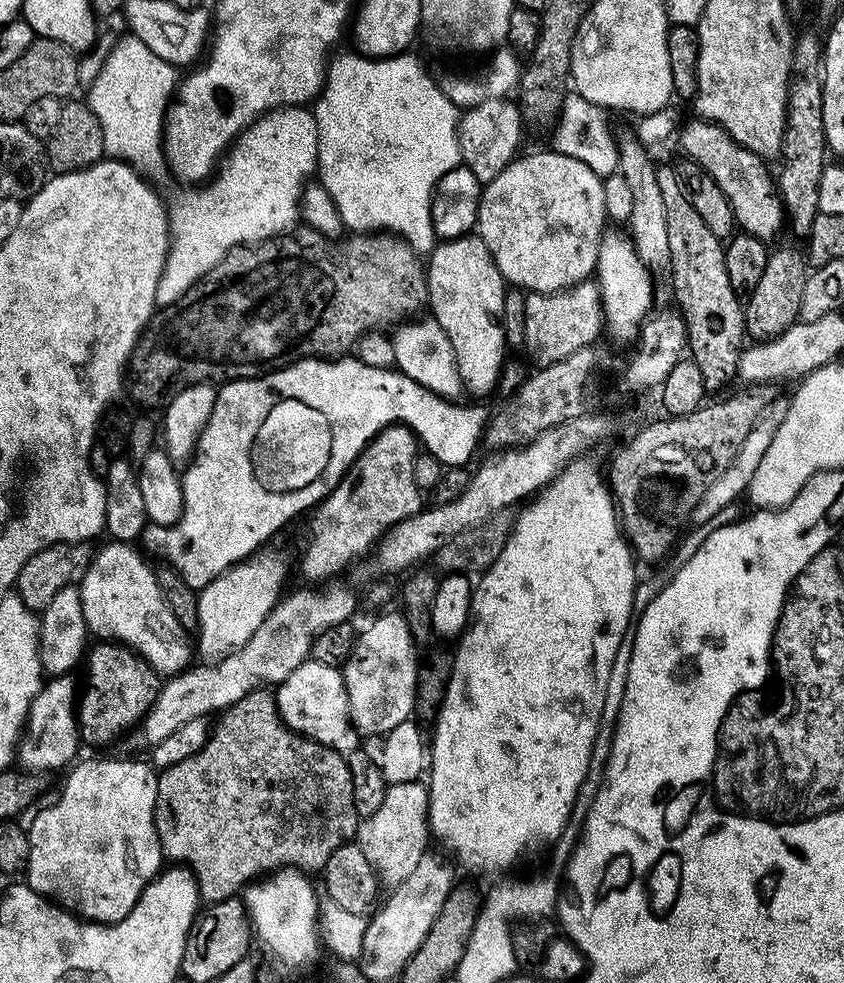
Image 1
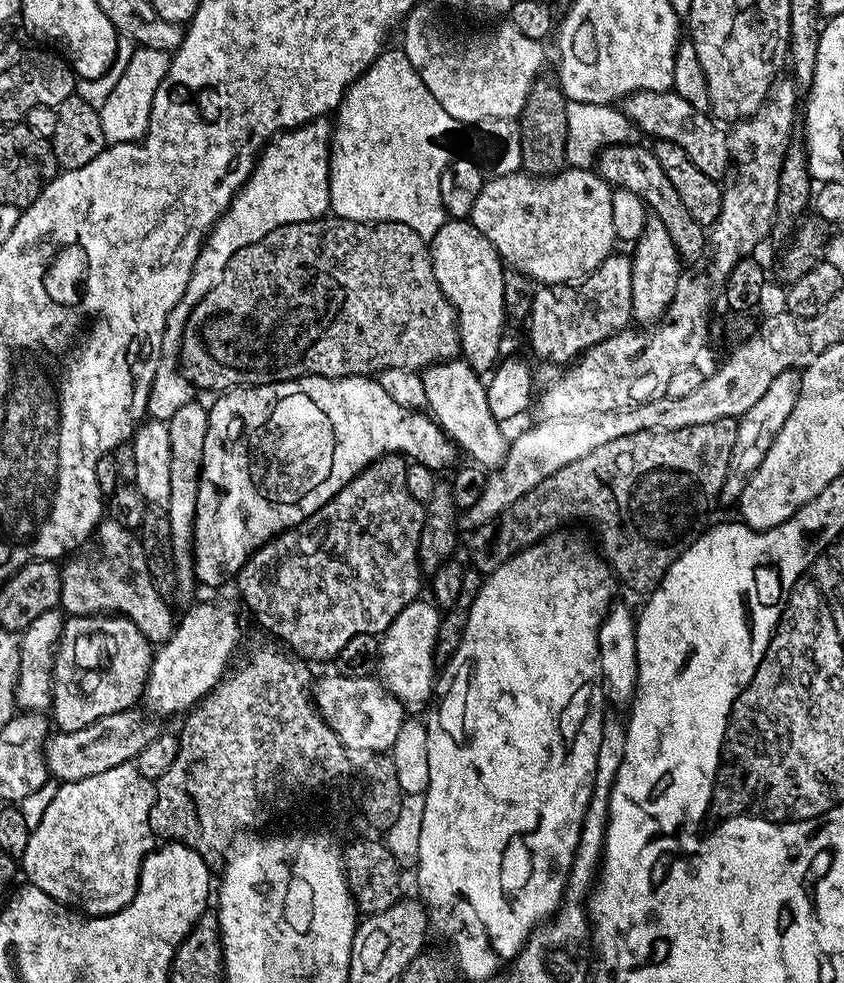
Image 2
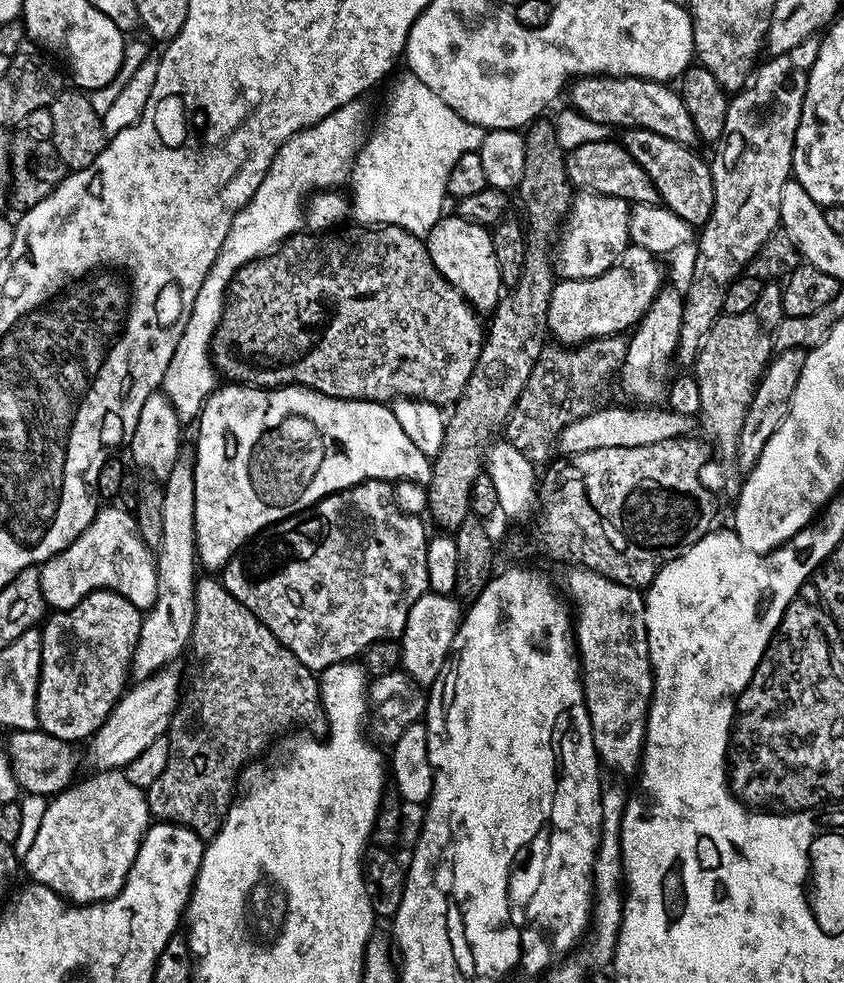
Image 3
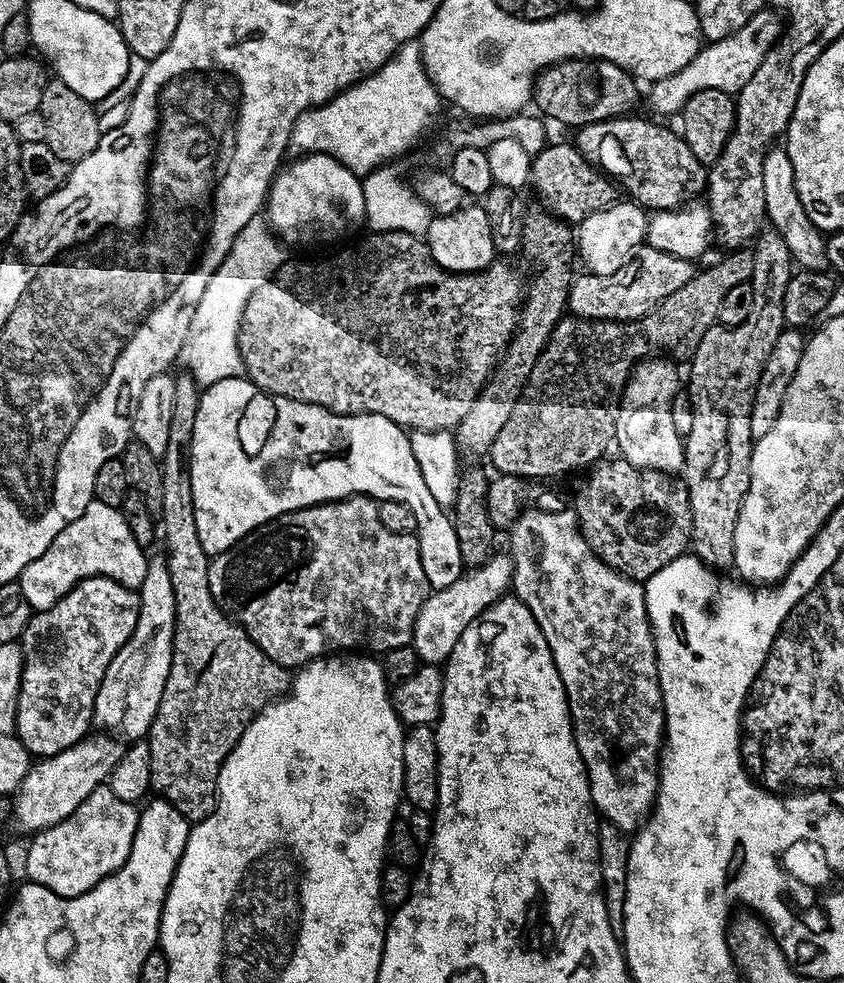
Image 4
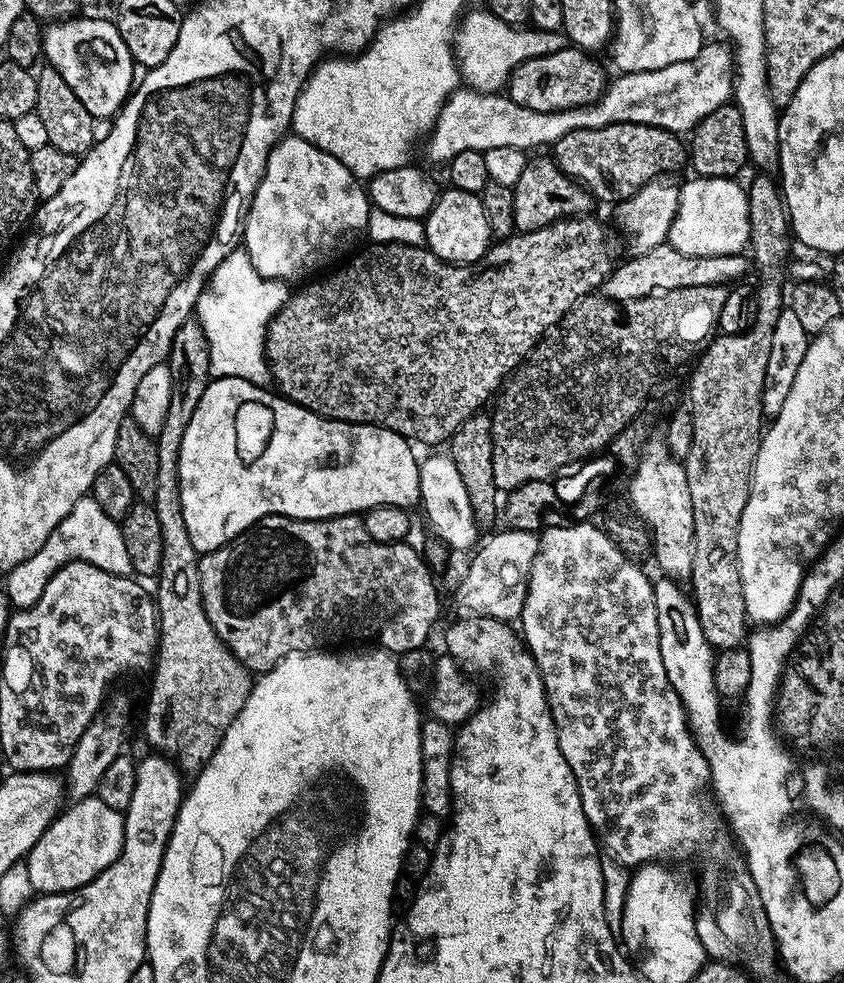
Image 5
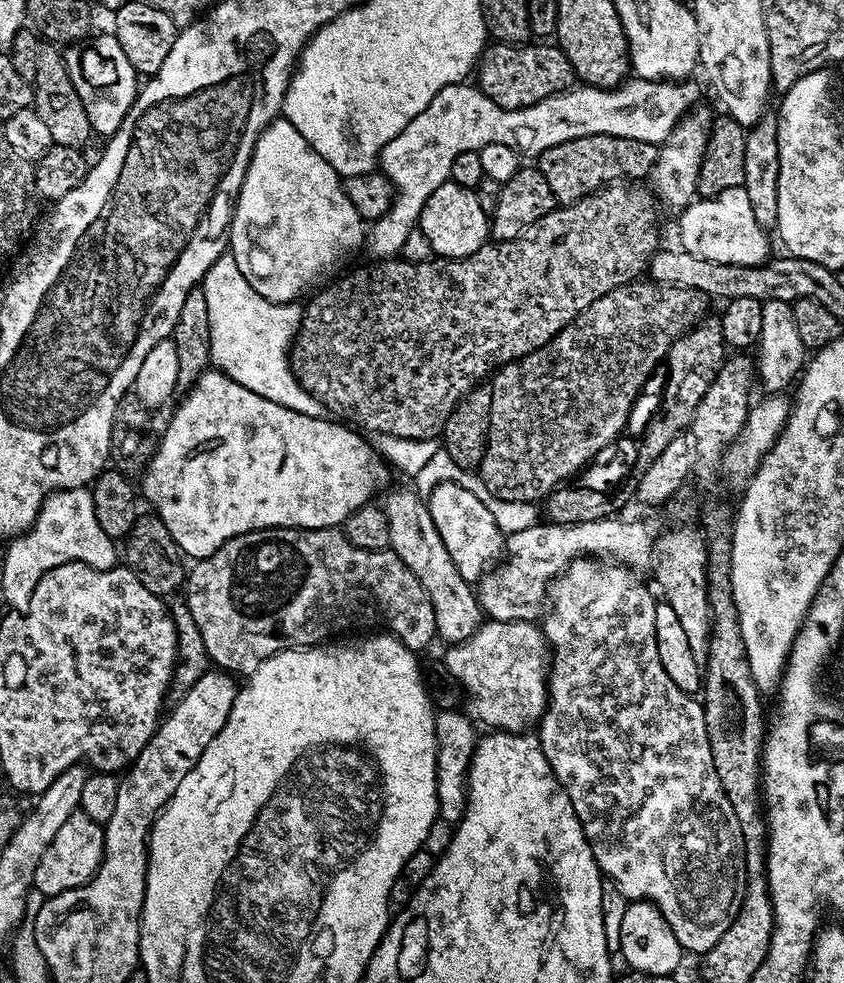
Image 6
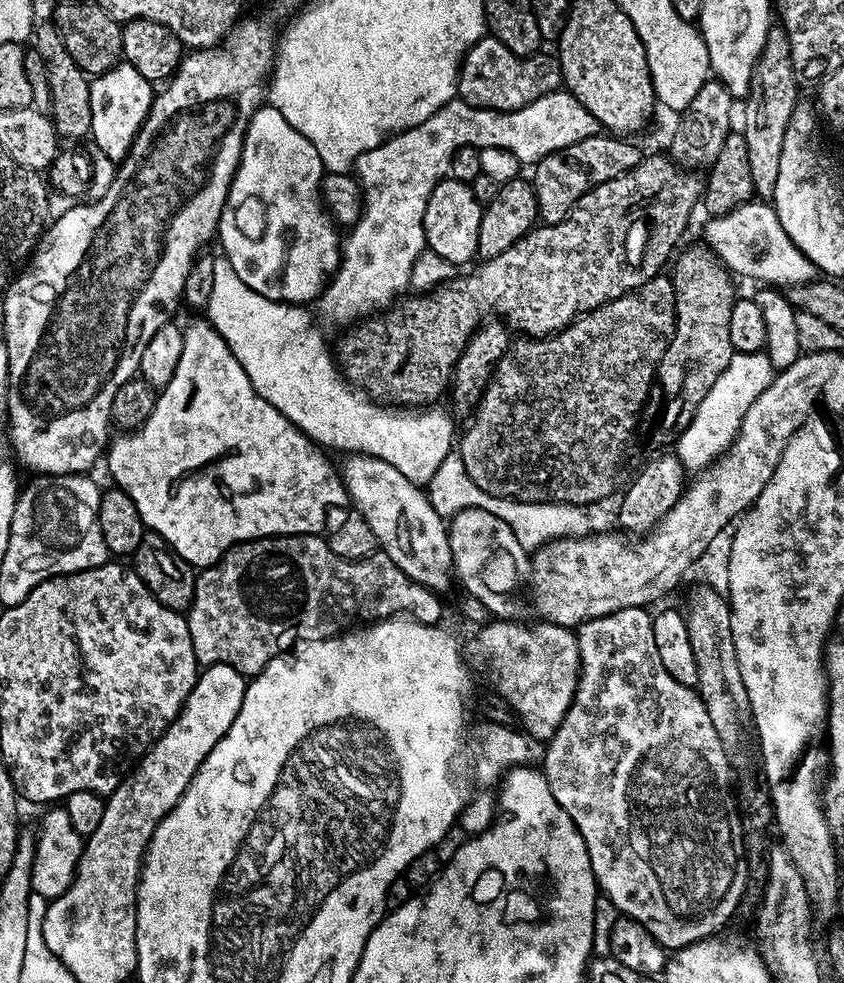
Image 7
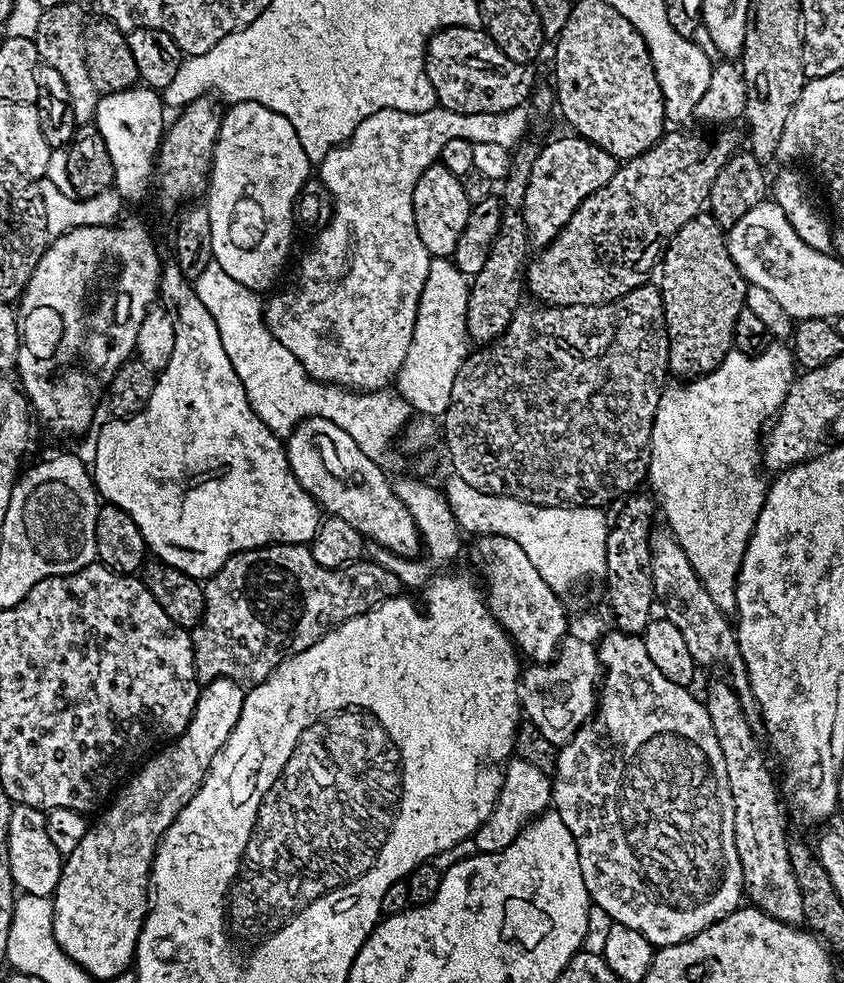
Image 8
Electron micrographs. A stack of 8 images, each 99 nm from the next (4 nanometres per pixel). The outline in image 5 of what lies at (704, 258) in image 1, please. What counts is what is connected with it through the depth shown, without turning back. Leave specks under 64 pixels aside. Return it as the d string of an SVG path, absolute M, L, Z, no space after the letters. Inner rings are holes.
M536 154L529 159L526 170L522 170L518 182L512 187L512 193L514 229L517 233L533 232L559 220L568 220L571 216L586 216L593 211L592 193L583 184L570 179L548 154Z

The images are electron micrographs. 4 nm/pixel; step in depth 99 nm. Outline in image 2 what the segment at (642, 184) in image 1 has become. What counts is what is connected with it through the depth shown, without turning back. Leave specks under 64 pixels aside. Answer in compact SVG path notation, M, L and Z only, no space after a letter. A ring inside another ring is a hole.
M654 214L649 215L642 234L634 241L633 248L636 249L630 252L632 261L632 320L640 326L651 326L668 311L670 302L674 298L674 290L678 290L678 278L682 271L682 257L678 254L666 226L662 226L662 222Z

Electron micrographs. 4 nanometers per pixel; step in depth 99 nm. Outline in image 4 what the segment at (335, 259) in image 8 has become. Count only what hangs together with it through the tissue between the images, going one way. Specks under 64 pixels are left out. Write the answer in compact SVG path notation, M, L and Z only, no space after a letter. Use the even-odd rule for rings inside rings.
M765 6L755 12L734 34L721 40L705 43L700 53L678 74L670 74L666 78L655 81L648 92L648 104L656 112L668 116L679 113L684 103L696 92L702 90L722 90L729 94L739 94L746 82L754 78L754 70L762 66L762 58L775 46L782 35L782 16L779 11Z

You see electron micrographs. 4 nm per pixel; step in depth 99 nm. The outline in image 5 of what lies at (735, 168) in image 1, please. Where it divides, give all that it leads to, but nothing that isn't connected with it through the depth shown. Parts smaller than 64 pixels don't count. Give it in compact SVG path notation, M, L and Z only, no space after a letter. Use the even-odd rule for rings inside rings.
M562 46L554 54L527 59L512 71L506 85L506 94L516 105L538 110L539 113L559 112L562 109L594 104L608 85L608 77L595 60L593 55L575 46Z

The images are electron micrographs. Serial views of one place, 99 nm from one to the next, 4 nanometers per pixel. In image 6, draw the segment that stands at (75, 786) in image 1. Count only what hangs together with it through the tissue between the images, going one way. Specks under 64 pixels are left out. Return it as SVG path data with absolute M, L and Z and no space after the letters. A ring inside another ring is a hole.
M77 810L66 818L58 834L54 834L54 840L42 854L38 862L38 870L34 874L34 888L41 896L57 896L71 888L81 888L87 880L91 880L100 869L104 860L104 830L101 824Z

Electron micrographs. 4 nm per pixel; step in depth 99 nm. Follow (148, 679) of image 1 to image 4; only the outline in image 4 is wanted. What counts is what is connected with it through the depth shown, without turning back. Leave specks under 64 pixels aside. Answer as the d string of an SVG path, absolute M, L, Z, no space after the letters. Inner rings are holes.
M91 576L75 584L50 610L29 618L22 637L24 673L14 732L33 757L53 756L85 739L102 674L130 638L139 605L133 589L105 576Z

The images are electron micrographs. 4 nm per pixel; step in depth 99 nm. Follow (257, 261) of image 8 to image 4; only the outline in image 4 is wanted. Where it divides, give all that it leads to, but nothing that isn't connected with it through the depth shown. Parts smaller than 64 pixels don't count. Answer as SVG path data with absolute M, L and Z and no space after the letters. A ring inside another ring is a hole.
M324 153L304 154L296 159L300 160L277 172L266 201L267 223L285 245L332 244L365 223L361 177Z

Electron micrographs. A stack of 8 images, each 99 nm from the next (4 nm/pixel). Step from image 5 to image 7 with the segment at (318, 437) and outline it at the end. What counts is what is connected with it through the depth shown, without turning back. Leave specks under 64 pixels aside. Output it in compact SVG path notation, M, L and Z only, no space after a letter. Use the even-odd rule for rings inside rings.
M204 318L184 328L182 358L178 358L174 378L170 378L170 382L166 382L166 386L159 389L150 418L146 418L146 422L131 434L120 434L115 440L116 437L106 448L108 472L112 475L111 483L126 494L130 494L134 506L138 506L138 514L145 529L149 533L159 535L183 563L191 565L196 570L203 570L215 564L233 544L241 544L243 540L261 540L264 536L310 536L323 533L324 519L328 511L331 508L341 507L346 500L344 482L340 479L340 473L334 464L332 468L331 462L323 456L325 453L313 441L309 440L295 424L291 424L277 408L270 406L270 402L266 402L256 393L250 378L240 369L238 358L229 350L228 343Z

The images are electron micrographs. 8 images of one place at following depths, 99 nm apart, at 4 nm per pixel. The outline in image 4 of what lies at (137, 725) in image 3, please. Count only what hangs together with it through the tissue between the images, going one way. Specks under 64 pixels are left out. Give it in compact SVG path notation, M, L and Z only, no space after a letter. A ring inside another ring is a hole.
M89 735L58 754L43 757L29 769L14 796L14 820L20 823L22 831L35 834L70 818L70 814L82 806L84 799L107 781L120 761L122 748L107 740L112 739L107 735L96 735L100 736Z

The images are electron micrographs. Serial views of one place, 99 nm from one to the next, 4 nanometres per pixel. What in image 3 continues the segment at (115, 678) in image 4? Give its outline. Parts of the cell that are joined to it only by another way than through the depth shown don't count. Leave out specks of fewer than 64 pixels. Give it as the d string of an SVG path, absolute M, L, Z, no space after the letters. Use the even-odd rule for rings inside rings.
M182 454L170 470L170 478L163 481L162 542L155 549L156 601L143 613L138 642L132 655L131 675L142 681L155 672L167 669L171 660L186 652L192 639L196 613L196 527L194 526L194 464Z

